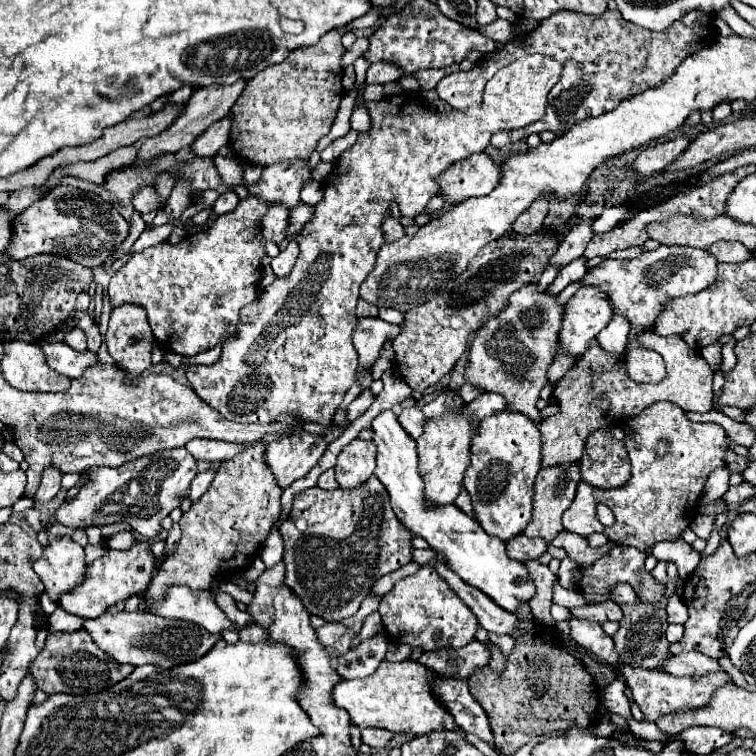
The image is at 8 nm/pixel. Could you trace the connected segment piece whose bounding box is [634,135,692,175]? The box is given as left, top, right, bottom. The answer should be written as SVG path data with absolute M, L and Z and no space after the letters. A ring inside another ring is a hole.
M678 135L672 141L648 145L636 157L634 171L638 171L640 175L648 175L648 173L654 173L654 171L664 171L666 165L670 165L678 155L682 155L682 151L686 151L690 141L692 139L688 135Z

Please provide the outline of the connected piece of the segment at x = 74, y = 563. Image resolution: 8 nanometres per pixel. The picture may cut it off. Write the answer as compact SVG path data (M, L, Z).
M70 537L50 541L50 545L44 547L42 557L34 563L34 571L42 579L50 599L58 603L66 591L72 591L84 579L84 547L74 543Z

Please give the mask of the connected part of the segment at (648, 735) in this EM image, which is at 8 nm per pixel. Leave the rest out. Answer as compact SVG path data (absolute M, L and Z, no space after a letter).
M634 718L627 719L627 723L630 728L630 732L638 739L646 741L660 741L663 744L667 743L667 738L662 733L656 723L650 721L636 721Z

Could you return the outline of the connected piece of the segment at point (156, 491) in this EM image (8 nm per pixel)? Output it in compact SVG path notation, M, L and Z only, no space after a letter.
M186 447L158 451L120 465L118 469L96 467L90 471L90 483L78 493L78 497L70 503L62 503L62 507L56 511L56 519L58 523L74 529L126 521L134 531L152 539L162 529L160 519L178 507L178 499L182 495L188 495L194 475L196 459L186 451Z

